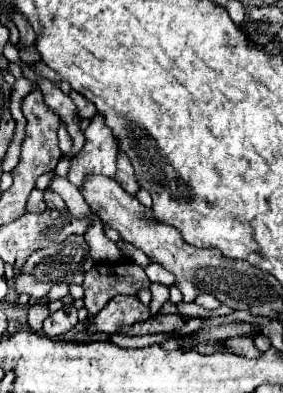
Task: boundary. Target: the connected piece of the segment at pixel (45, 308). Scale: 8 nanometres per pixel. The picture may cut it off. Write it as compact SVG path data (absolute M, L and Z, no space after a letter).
M39 301L39 303L31 305L29 313L27 313L27 325L29 325L29 329L39 333L47 315L49 315L49 303L47 301Z

